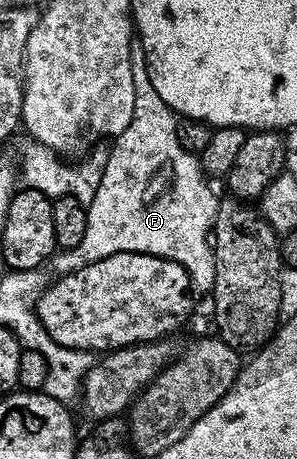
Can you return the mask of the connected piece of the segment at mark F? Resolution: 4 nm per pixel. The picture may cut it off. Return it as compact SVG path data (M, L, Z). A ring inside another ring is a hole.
M134 54L130 57L130 65L132 66L132 78L134 79L134 109L132 110L132 122L122 132L117 133L114 144L114 149L111 150L110 156L105 157L106 165L104 166L104 174L100 178L100 189L96 190L96 197L92 200L90 205L87 205L86 213L88 214L88 226L84 230L84 239L76 246L61 249L57 251L51 259L50 266L56 270L57 275L66 275L74 272L76 269L82 269L84 266L92 262L103 260L110 257L114 253L136 252L147 253L150 256L166 257L169 260L174 260L186 268L189 273L191 283L195 289L211 291L214 287L215 280L215 254L212 241L212 229L214 227L214 219L218 213L218 206L220 203L220 196L217 196L212 189L206 185L207 177L204 175L201 165L199 164L199 157L193 152L186 152L186 148L182 145L182 140L178 137L178 124L176 114L164 102L164 98L160 98L160 94L156 94L156 90L150 81L150 75L146 69L146 59L141 54Z

